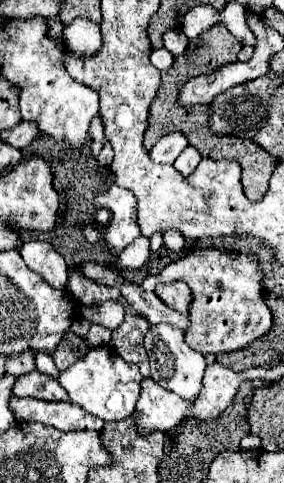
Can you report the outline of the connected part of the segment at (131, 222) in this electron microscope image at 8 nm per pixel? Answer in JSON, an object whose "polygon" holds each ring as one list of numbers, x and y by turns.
{"polygon":[[116,184,110,186,108,192,102,192,94,198,96,208,106,208,112,212,112,220,102,234,96,224,88,222,84,224,84,236,88,242,98,242,100,238,106,240,106,246,110,248,110,254,114,260,118,260,120,252,140,234,138,228,138,216,136,216,136,198,130,190,120,188]]}

